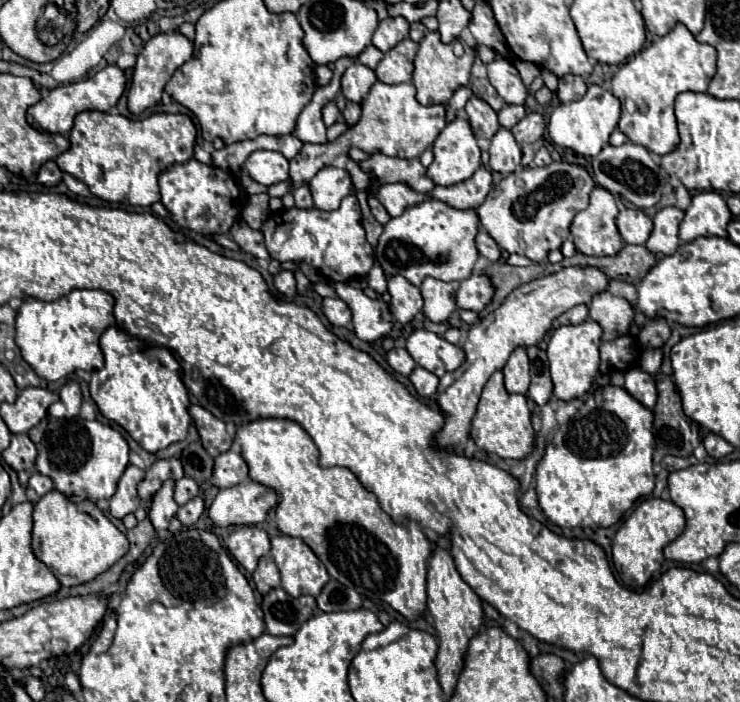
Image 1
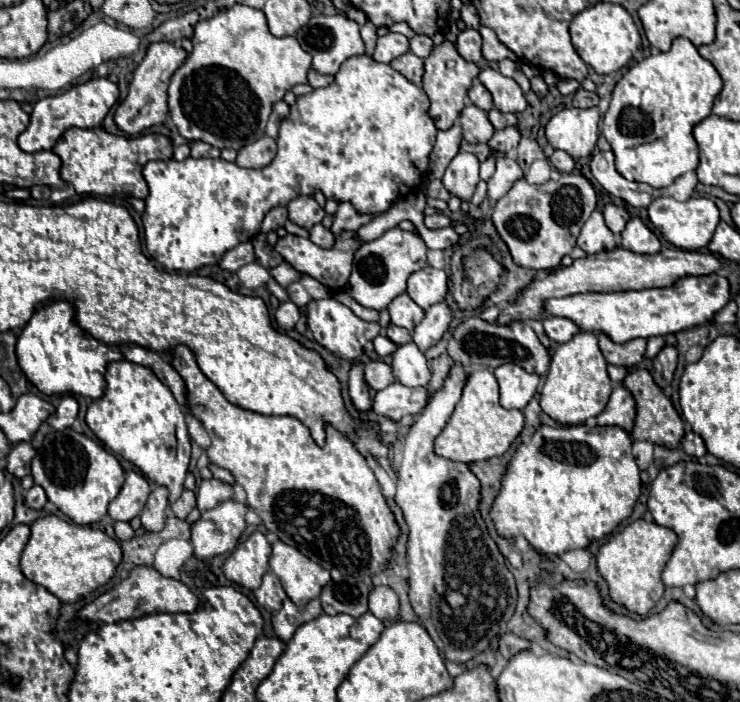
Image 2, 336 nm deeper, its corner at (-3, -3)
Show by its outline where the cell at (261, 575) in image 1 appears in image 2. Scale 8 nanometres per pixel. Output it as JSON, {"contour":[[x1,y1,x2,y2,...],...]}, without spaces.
{"contour":[[268,571,264,575,262,585,254,591,254,597,256,597,258,605,262,605,264,609,274,613,274,611,278,611,282,607,282,601,286,599,286,593,284,593,278,577,272,571]]}

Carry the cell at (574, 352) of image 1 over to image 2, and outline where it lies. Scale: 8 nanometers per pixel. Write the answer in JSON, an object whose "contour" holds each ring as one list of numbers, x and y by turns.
{"contour":[[580,331,570,341,560,343,552,355,550,371,542,389,542,411,562,425,580,425,588,417,596,417,606,407,612,393,612,381,606,373,606,365,608,363,598,349,596,333]]}

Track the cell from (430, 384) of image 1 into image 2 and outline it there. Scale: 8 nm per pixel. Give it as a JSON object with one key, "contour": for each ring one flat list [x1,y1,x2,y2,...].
{"contour":[[396,381,376,393,372,409,394,421,400,421,404,415,420,413,426,401,428,401,426,387,406,387]]}

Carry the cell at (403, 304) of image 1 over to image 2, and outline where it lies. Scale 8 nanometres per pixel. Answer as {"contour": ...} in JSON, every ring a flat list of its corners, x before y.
{"contour":[[398,295,390,305,388,305,392,323,398,327,406,327,408,331,412,331,422,319,424,319,424,311,406,295]]}

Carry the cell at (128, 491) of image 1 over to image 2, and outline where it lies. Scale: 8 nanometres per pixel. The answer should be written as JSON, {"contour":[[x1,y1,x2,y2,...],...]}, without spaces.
{"contour":[[128,471,126,473,126,483,120,489,120,495,112,499,108,505,108,515,114,521,130,521,136,515,140,515,148,495,150,495,150,483,144,475]]}

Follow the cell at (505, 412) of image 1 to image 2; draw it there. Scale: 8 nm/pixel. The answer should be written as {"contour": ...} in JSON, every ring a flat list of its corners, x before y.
{"contour":[[474,369,462,389,462,399,458,401,450,421,436,439,434,451,446,459,474,463,482,459,492,459,504,455,512,441,520,435,524,427,524,415,520,409,504,409,500,405,498,381,488,369]]}

